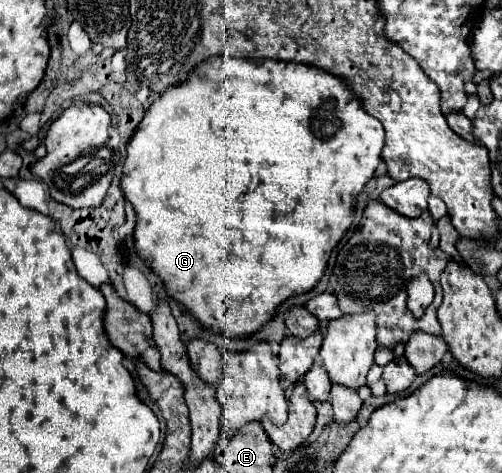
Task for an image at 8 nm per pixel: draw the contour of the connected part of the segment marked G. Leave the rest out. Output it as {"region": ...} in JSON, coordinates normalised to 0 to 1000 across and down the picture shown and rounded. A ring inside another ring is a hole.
{"region":[[[418,121],[394,142],[378,171],[335,188],[303,218],[291,247],[279,256],[275,277],[255,302],[255,328],[243,353],[239,404],[271,446],[267,522],[275,543],[291,552],[291,560],[323,590],[331,619],[363,641],[410,700],[442,704],[454,717],[486,717],[506,708],[530,687],[530,679],[550,666],[554,649],[570,632],[629,607],[645,581],[661,526],[673,518],[701,471],[701,425],[741,378],[765,311],[761,260],[721,230],[721,218],[709,214],[713,205],[689,188],[681,167],[625,137],[570,133],[566,137],[566,129],[550,125]]]}

